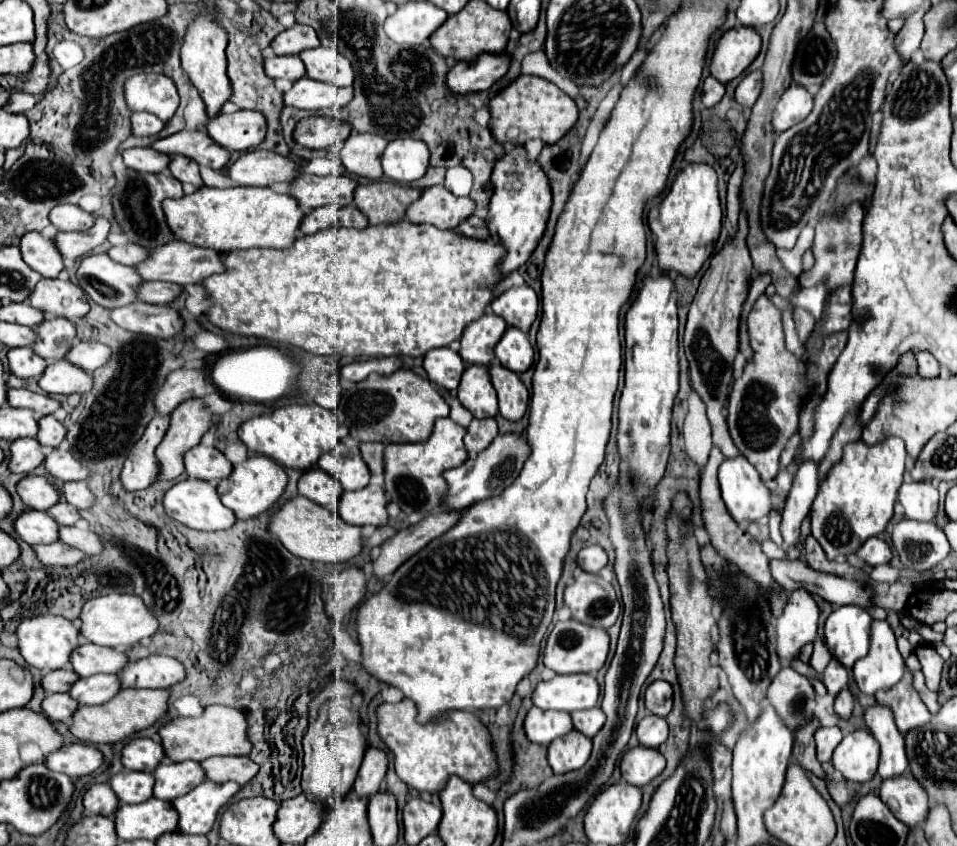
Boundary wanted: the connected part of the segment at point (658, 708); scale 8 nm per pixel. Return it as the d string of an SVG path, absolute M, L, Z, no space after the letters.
M653 681L645 691L645 707L659 717L667 717L671 705L673 705L671 685L667 681Z

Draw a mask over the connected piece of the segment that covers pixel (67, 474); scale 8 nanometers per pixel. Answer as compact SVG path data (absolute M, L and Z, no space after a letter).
M53 449L45 457L45 467L57 481L83 481L91 477L91 471L63 449Z

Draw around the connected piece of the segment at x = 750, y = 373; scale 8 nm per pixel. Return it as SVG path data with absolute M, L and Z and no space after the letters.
M761 295L749 313L749 343L753 357L745 363L741 379L733 383L727 407L727 427L741 455L757 467L763 481L769 481L779 473L779 455L791 435L797 433L803 395L811 393L813 387L807 377L807 361L797 359L785 347L781 311L767 295Z

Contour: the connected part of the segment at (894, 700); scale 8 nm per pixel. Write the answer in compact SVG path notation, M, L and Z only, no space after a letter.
M907 669L903 679L899 683L895 683L895 687L891 687L887 691L879 691L875 695L875 699L881 705L887 705L887 707L893 709L895 723L897 723L901 733L909 731L911 727L921 727L923 723L931 721L931 713L921 703L919 695L917 695L917 691L913 689L911 683L913 683L913 675Z

